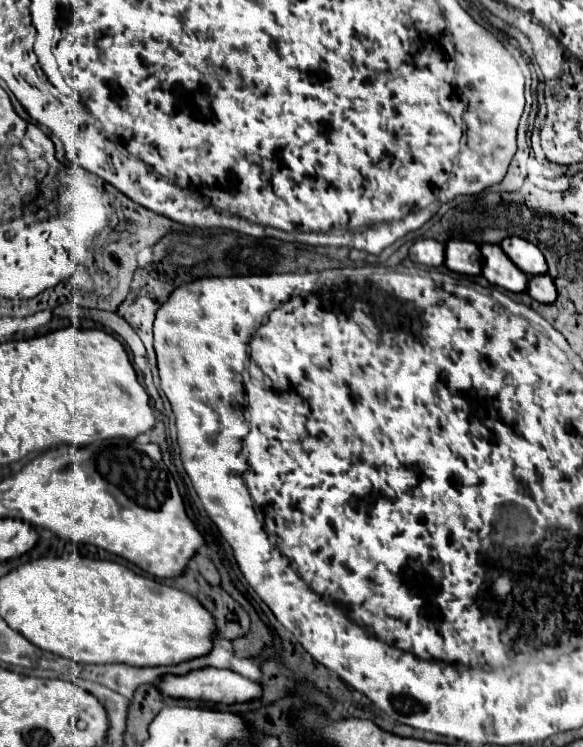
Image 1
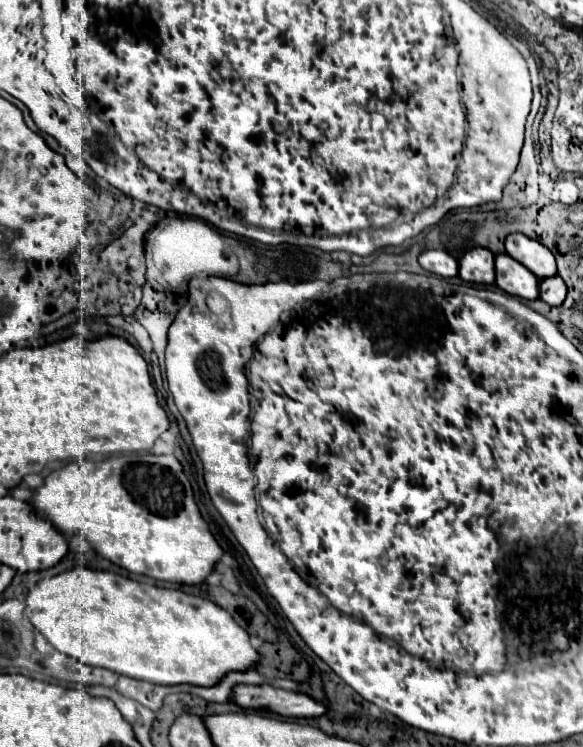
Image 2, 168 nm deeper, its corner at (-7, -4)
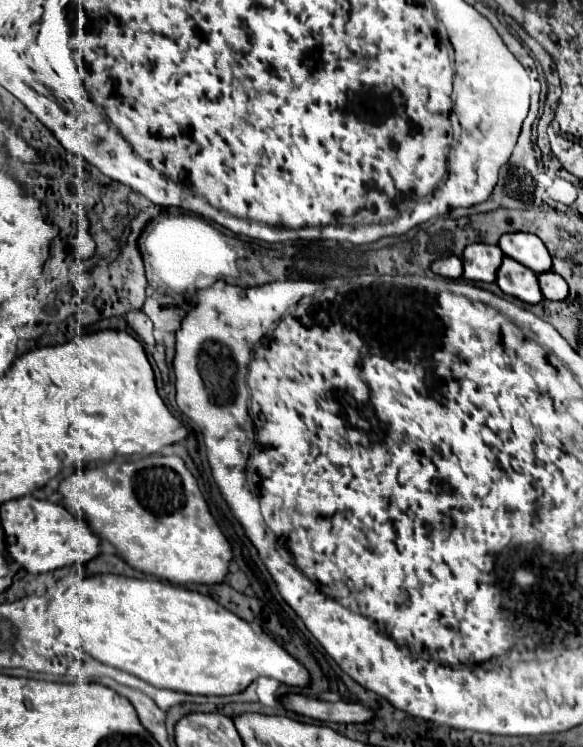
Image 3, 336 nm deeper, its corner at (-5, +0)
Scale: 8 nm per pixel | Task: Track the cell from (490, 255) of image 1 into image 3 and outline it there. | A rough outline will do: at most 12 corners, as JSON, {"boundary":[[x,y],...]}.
{"boundary":[[508,256],[496,284],[526,304],[542,300],[536,274]]}

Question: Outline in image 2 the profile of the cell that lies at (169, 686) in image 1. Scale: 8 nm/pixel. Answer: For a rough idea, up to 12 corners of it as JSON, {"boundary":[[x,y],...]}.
{"boundary":[[268,684],[232,688],[242,708],[316,718],[326,708],[306,694]]}

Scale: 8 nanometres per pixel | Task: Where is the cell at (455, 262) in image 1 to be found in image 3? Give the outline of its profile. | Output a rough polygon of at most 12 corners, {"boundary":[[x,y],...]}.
{"boundary":[[488,244],[464,250],[464,278],[494,282],[502,250]]}

